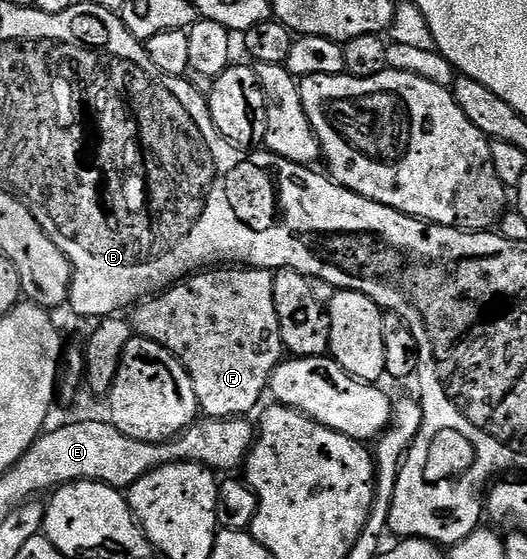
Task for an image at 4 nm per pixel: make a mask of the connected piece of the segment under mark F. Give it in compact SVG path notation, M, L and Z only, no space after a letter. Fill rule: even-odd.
M211 267L158 295L135 302L130 310L132 334L161 343L185 367L189 379L193 379L193 391L197 391L203 417L247 417L260 408L259 400L268 392L273 371L285 359L273 299L274 282L275 273L270 269Z

